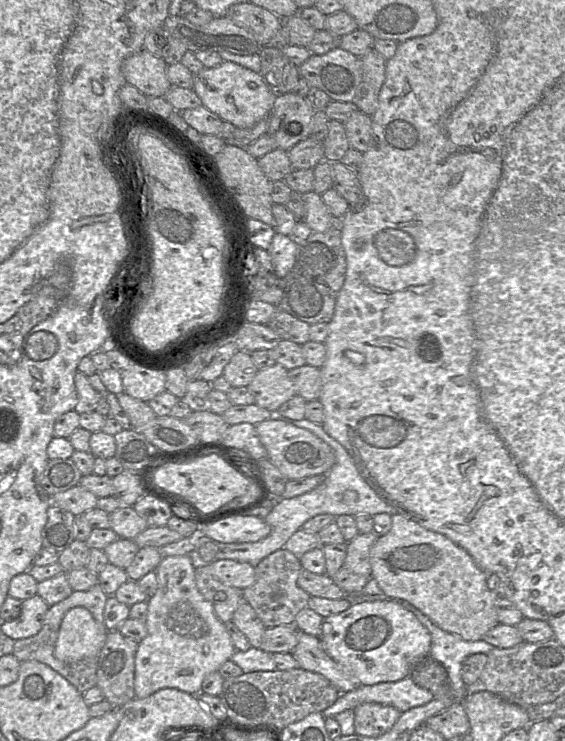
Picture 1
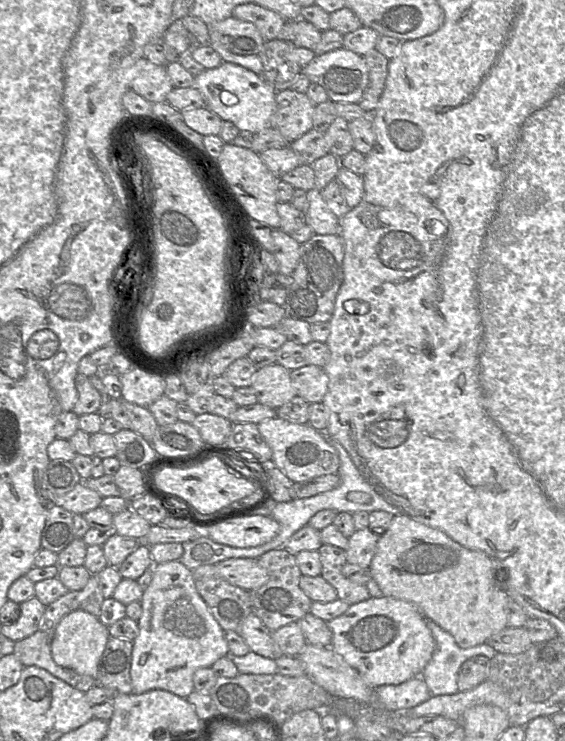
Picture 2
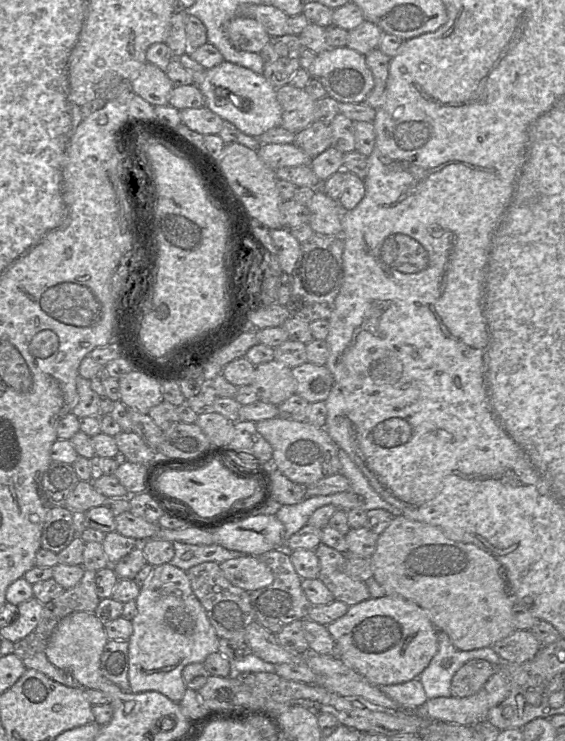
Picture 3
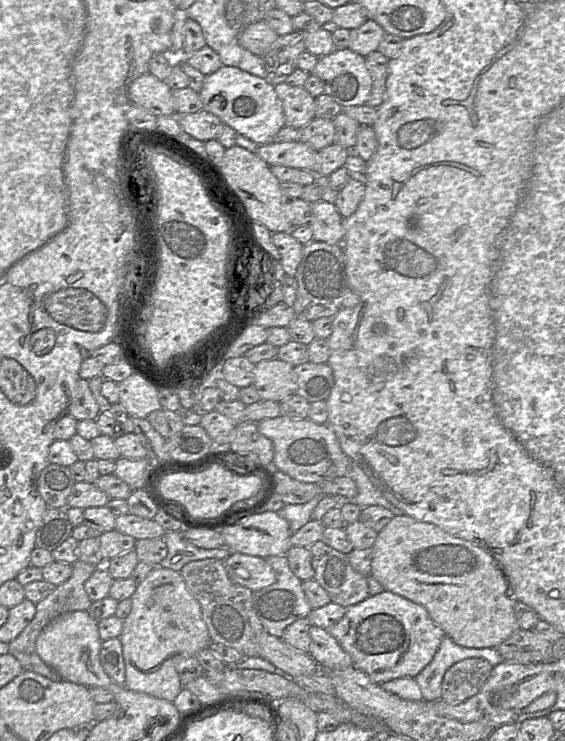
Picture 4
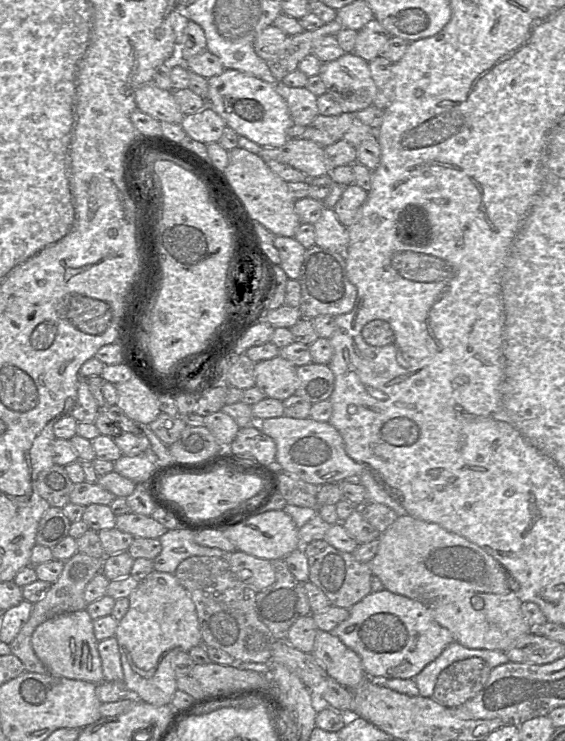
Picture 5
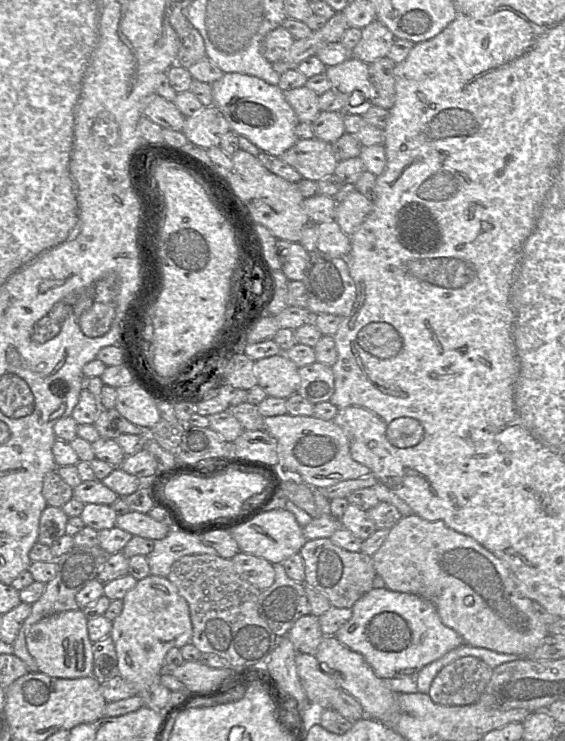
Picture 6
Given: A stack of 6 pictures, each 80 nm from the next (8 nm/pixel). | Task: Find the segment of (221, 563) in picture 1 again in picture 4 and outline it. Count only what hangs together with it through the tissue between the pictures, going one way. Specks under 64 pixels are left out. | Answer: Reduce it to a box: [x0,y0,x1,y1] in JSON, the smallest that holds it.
[223,552,276,591]

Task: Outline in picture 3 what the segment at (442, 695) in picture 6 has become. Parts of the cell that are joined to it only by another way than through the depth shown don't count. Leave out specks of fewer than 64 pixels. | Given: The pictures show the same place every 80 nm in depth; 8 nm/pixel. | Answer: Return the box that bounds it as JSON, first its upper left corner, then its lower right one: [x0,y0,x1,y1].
[451,659,495,697]

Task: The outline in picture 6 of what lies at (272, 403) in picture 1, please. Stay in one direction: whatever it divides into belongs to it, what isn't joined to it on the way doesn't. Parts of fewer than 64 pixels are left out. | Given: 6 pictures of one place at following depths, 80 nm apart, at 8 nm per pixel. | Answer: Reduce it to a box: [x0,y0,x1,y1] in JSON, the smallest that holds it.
[254,353,299,399]

